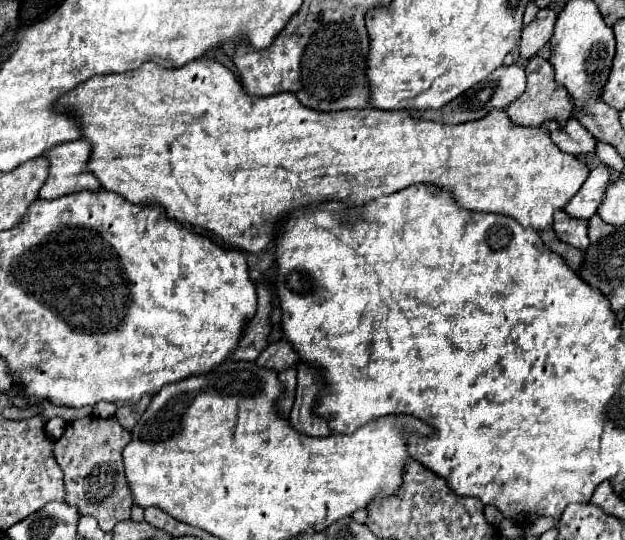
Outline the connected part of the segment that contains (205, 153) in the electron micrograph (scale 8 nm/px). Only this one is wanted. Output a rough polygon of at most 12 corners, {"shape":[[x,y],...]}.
{"shape":[[213,59],[91,77],[39,197],[105,189],[247,253],[409,185],[553,227],[587,163],[249,97]]}

